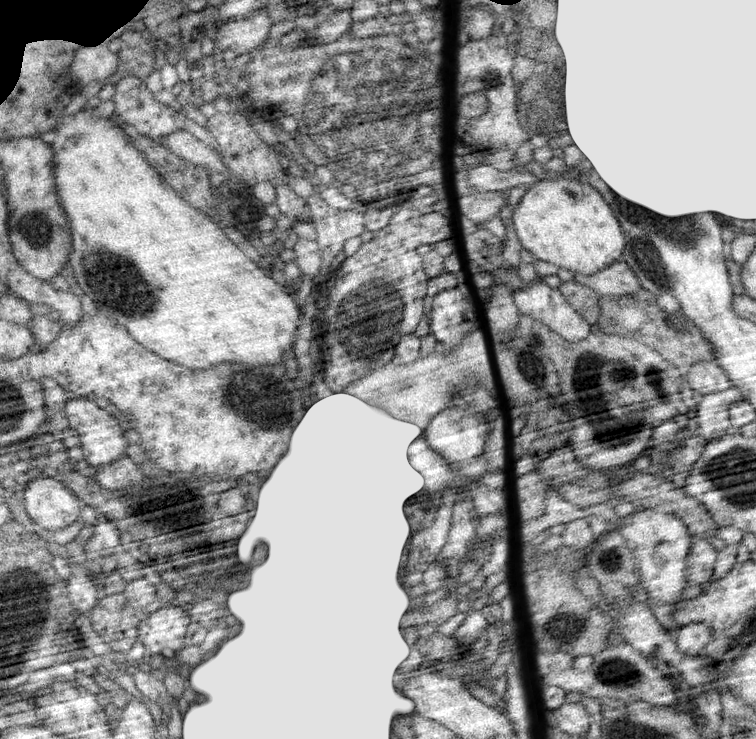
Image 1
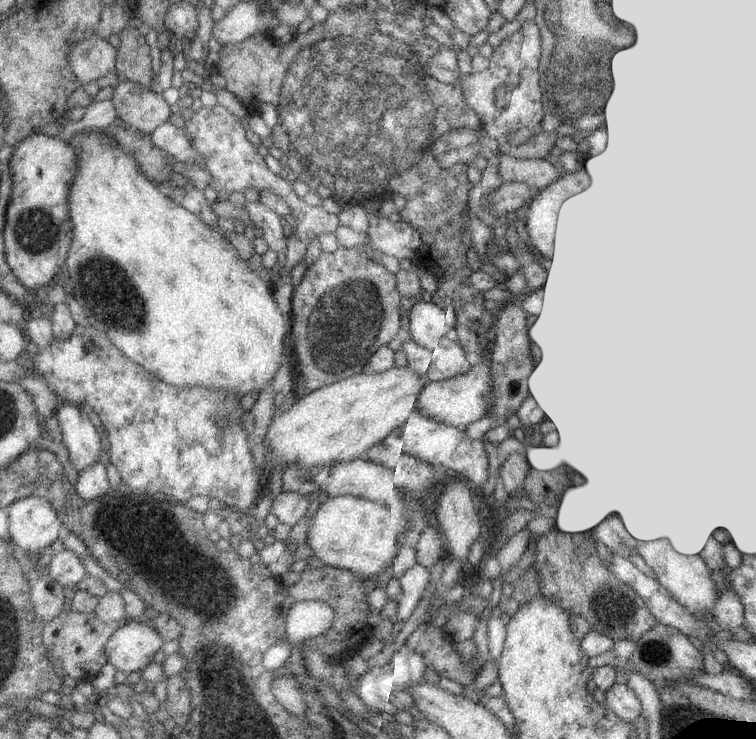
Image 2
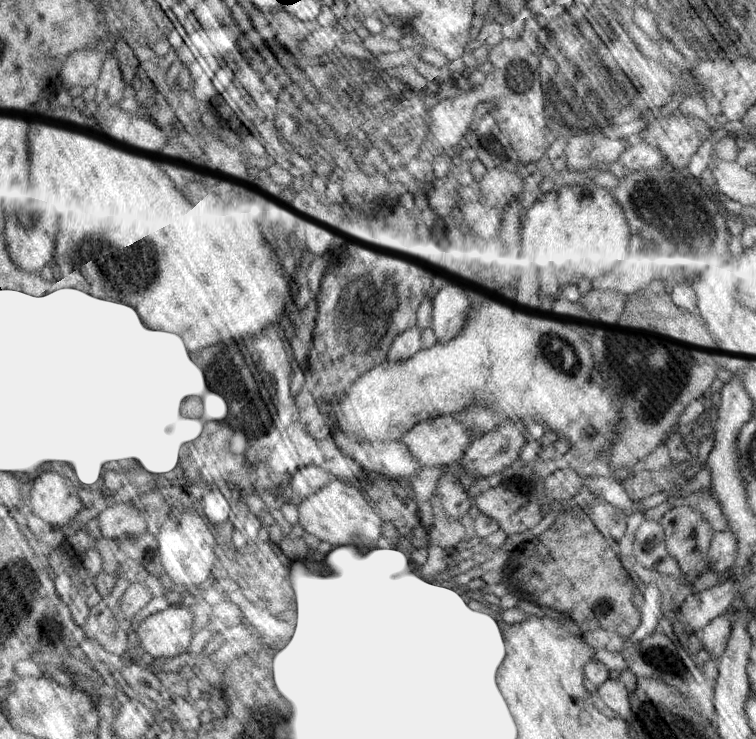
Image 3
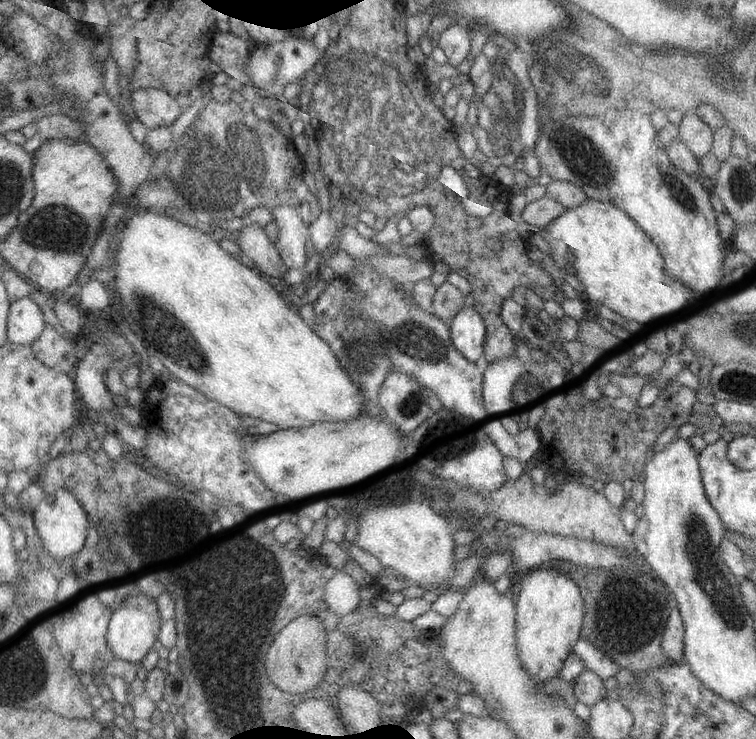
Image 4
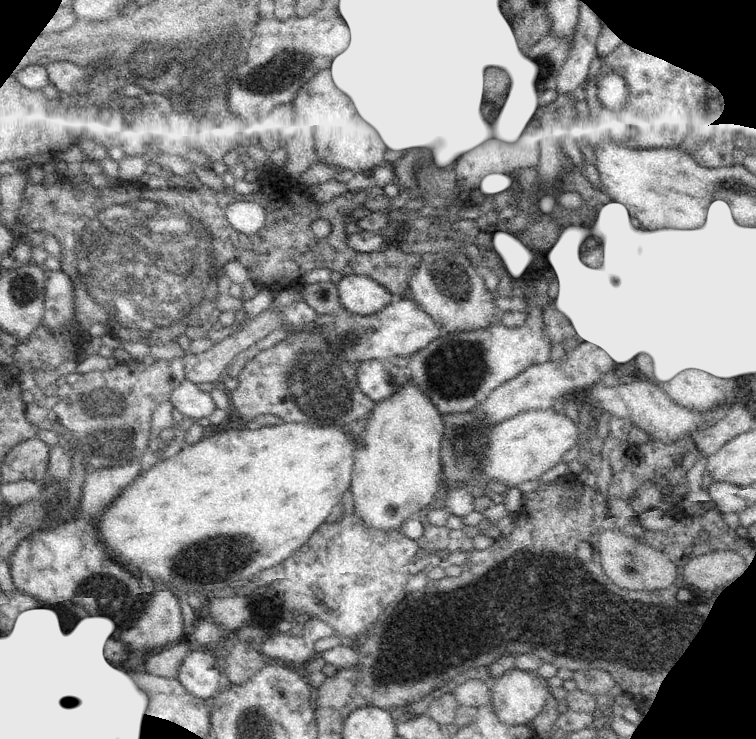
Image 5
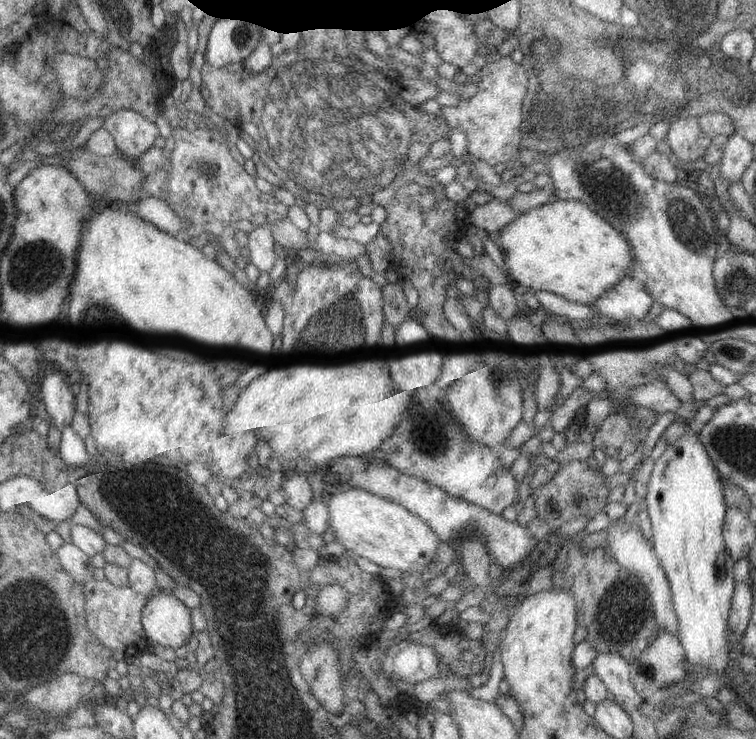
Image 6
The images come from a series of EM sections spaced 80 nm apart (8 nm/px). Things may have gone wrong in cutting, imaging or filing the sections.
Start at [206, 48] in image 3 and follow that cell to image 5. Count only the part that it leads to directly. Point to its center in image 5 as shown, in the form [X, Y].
[17, 303]

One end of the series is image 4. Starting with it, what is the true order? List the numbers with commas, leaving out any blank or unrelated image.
4, 5, 6, 2, 1, 3

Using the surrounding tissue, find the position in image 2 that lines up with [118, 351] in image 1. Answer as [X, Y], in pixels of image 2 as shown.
[102, 358]

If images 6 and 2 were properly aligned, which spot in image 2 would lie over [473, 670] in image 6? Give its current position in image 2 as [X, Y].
[467, 680]

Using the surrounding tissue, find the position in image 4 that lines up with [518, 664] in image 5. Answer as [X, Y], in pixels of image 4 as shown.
[165, 608]

